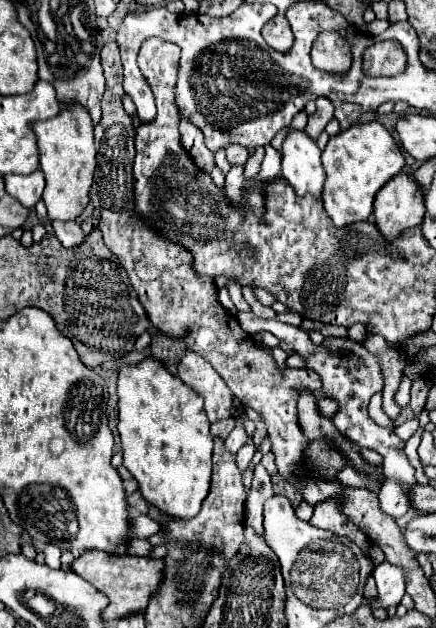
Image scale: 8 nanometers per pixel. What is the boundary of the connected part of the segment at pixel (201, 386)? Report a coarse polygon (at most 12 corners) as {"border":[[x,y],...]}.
{"border":[[187,352],[179,378],[203,396],[211,423],[227,418],[233,394],[211,364]]}

